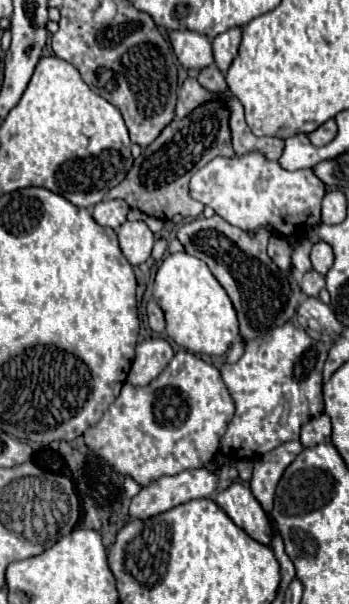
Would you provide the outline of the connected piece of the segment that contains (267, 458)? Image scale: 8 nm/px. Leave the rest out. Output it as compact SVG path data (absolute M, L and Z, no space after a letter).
M284 442L282 446L262 454L262 458L254 464L254 474L250 480L252 494L262 504L264 512L272 512L274 502L274 490L278 486L278 480L282 478L288 464L302 452L300 442Z

